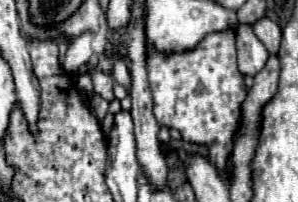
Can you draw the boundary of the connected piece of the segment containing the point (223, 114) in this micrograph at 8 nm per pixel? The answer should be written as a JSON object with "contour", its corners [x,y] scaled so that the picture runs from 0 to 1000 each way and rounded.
{"contour":[[[789,144],[701,163],[688,193],[674,193],[674,213],[661,213],[654,243],[614,252],[614,262],[534,252],[520,243],[513,213],[493,213],[493,371],[500,371],[500,431],[507,431],[513,510],[520,510],[513,559],[534,619],[594,639],[614,698],[695,728],[701,738],[695,787],[735,837],[748,886],[768,886],[762,797],[782,748],[782,668],[802,639],[815,500],[829,480],[829,441],[815,411],[822,371],[795,342],[795,292],[789,292]]]}

